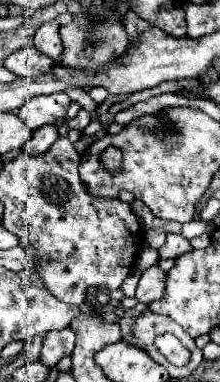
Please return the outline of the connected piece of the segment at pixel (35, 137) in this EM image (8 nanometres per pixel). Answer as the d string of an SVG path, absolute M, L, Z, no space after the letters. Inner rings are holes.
M44 126L36 132L32 132L32 136L28 138L28 142L24 144L24 152L26 154L44 154L58 138L58 128L56 126Z

